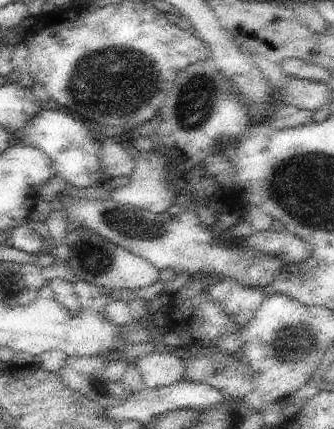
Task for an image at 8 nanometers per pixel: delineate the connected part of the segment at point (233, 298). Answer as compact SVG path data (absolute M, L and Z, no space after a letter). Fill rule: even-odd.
M232 279L211 281L208 294L239 327L246 327L266 298L261 287L250 288Z

